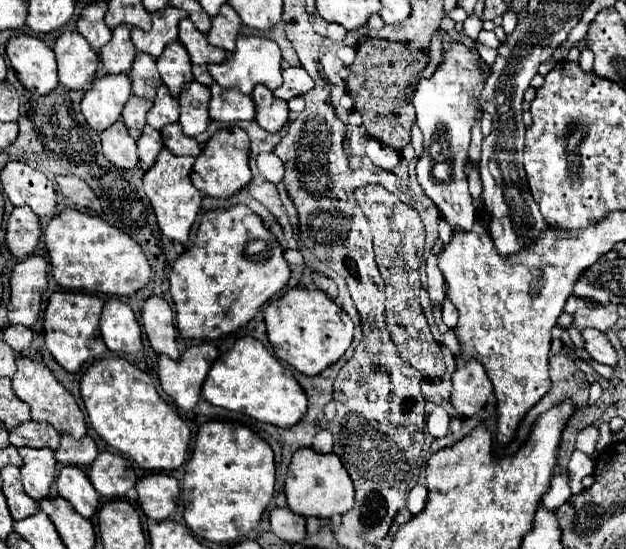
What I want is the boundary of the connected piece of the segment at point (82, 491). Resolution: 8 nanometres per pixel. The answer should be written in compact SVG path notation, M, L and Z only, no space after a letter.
M79 466L61 468L57 476L57 490L83 518L91 518L99 510L99 494Z

